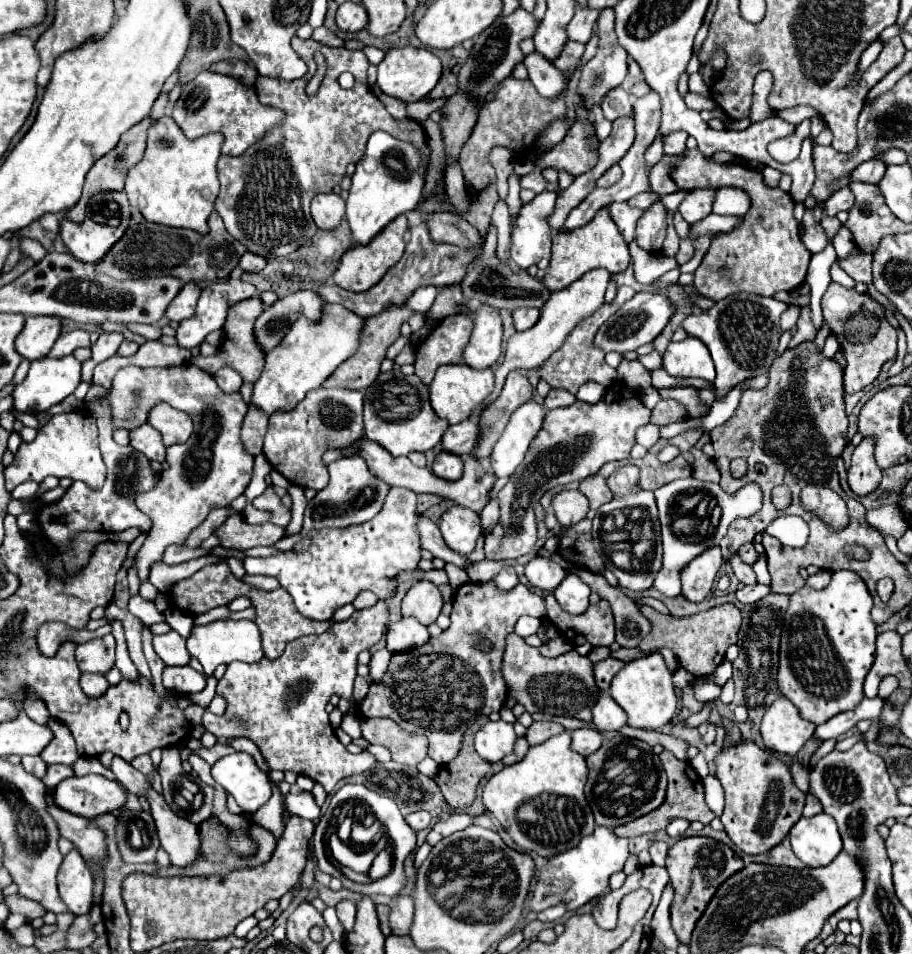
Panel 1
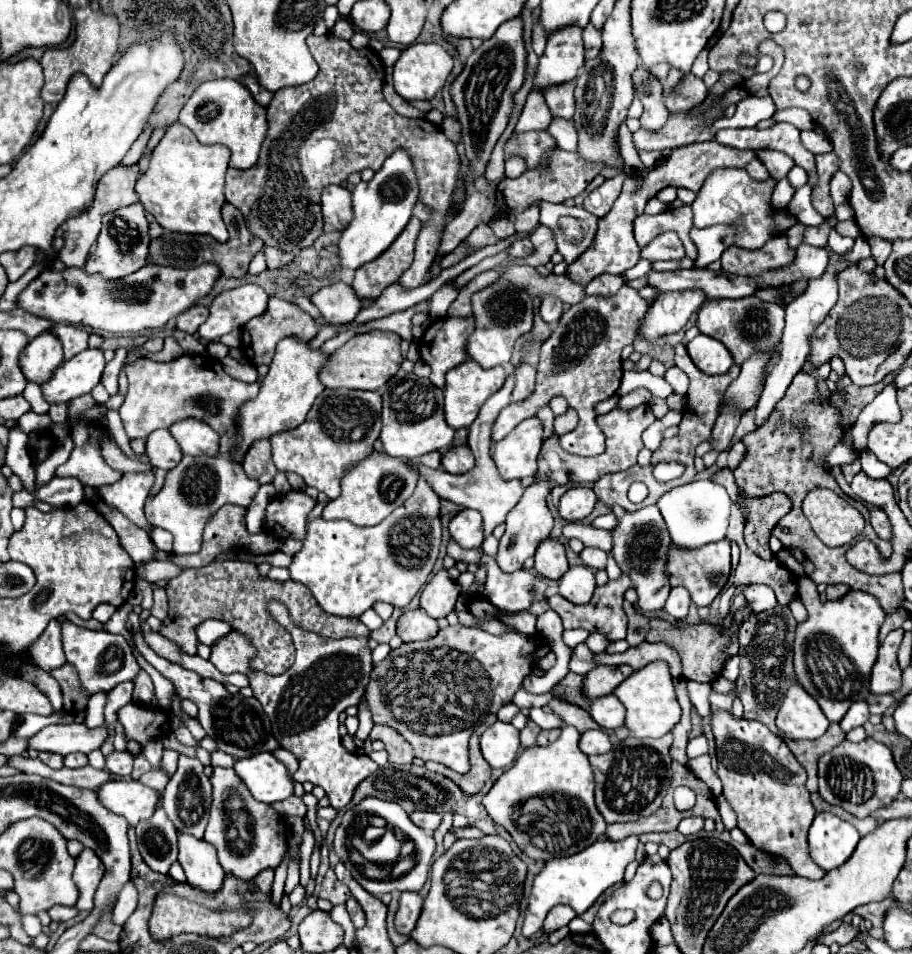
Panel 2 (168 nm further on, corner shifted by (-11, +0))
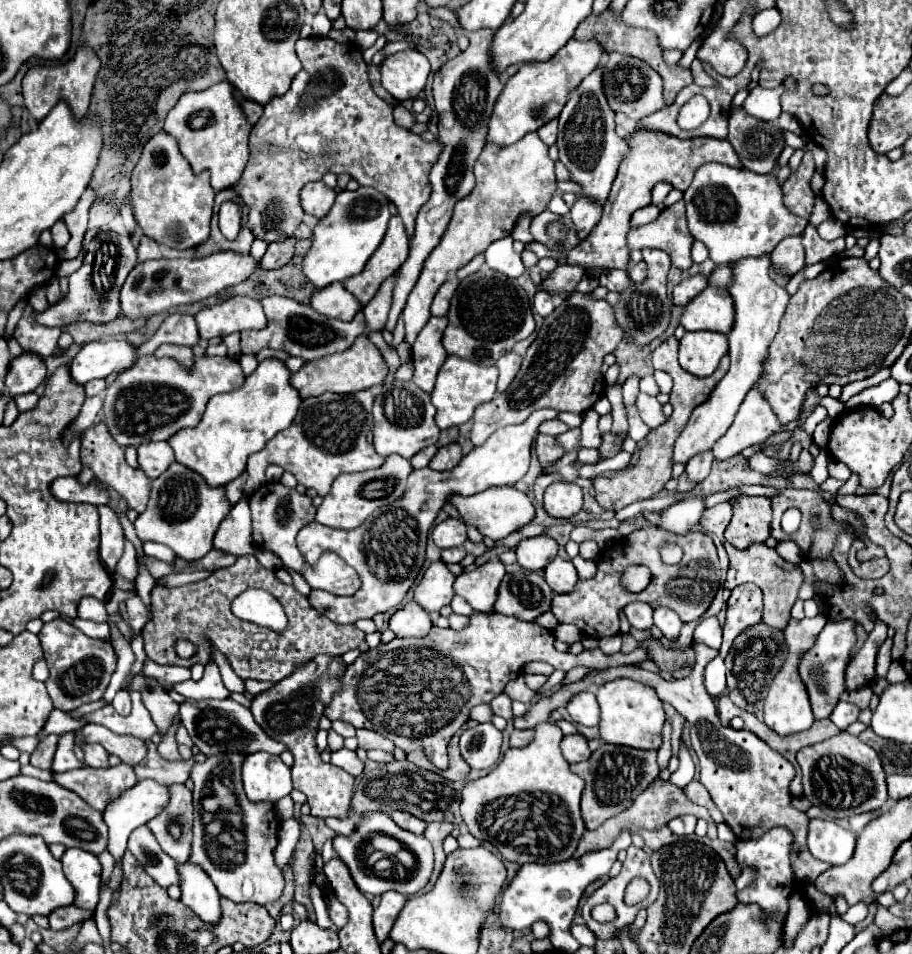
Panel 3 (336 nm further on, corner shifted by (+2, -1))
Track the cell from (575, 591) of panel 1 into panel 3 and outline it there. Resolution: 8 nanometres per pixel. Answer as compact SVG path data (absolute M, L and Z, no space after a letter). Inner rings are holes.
M555 557L553 561L549 561L549 565L543 569L545 573L545 581L549 583L549 587L555 593L569 593L573 591L575 583L577 583L577 569L573 567L571 561Z

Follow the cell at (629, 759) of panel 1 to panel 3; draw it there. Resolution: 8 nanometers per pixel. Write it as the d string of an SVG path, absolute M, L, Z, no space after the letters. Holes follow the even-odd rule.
M603 743L595 753L591 753L587 761L571 765L571 771L585 781L581 797L581 815L587 829L597 829L609 817L621 813L621 803L631 803L641 791L647 789L649 781L659 775L657 753L607 743Z

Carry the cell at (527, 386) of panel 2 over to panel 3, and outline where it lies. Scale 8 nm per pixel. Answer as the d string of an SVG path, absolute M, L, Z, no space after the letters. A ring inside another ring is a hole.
M505 353L499 361L497 361L497 369L499 369L499 383L497 383L497 391L499 393L503 393L509 385L511 385L511 381L513 381L513 377L517 375L517 371L519 371L519 367L521 367L521 361L523 361L523 357L521 355L517 355L517 353Z

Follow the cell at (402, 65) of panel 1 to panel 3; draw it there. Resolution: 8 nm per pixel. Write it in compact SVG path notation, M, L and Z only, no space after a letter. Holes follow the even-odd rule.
M417 49L399 51L383 61L381 75L385 91L397 101L415 99L425 89L429 77L429 61Z

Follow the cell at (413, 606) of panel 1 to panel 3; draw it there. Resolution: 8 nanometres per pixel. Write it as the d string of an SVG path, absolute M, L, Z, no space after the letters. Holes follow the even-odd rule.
M435 561L425 571L423 579L415 587L415 601L425 611L439 611L441 607L449 605L453 599L453 581L455 575L449 571L447 563Z

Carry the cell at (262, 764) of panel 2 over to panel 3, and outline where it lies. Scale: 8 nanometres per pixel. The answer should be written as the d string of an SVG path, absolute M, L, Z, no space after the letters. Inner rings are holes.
M253 753L243 763L243 785L249 801L279 801L289 795L291 771L279 755Z

